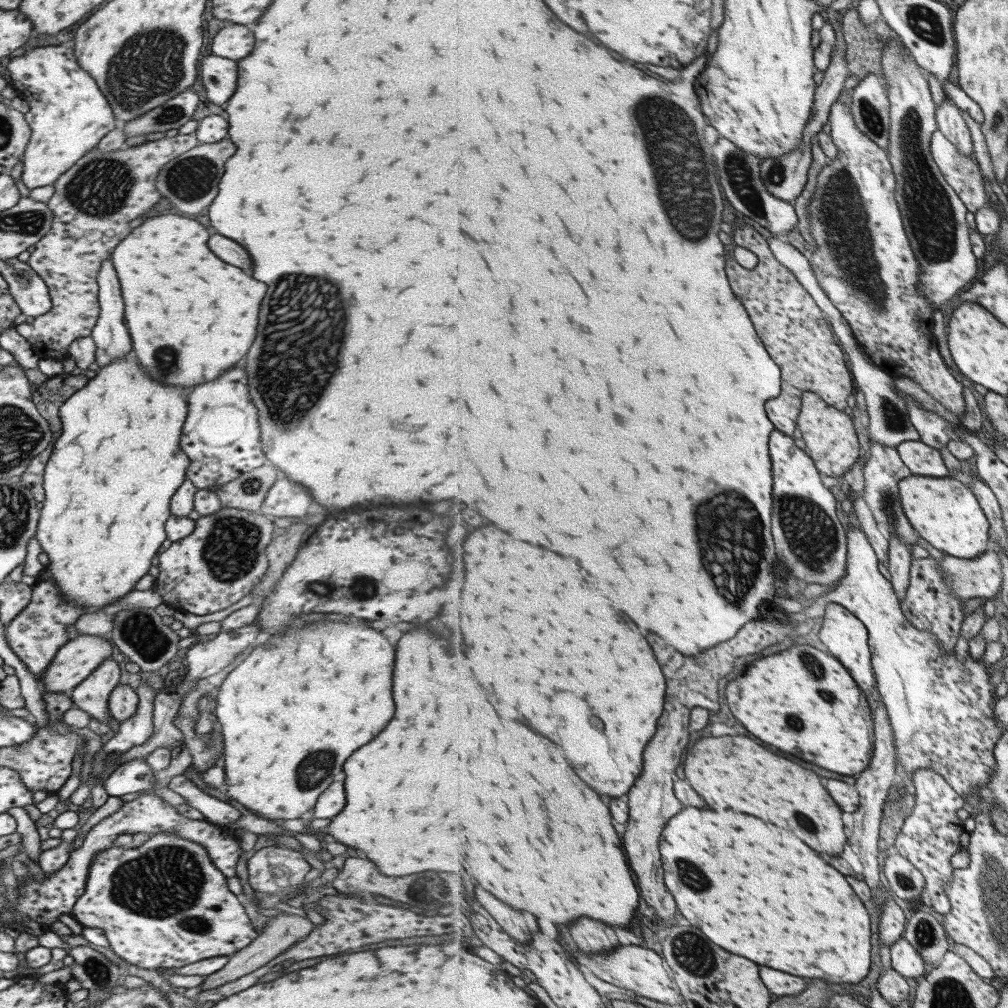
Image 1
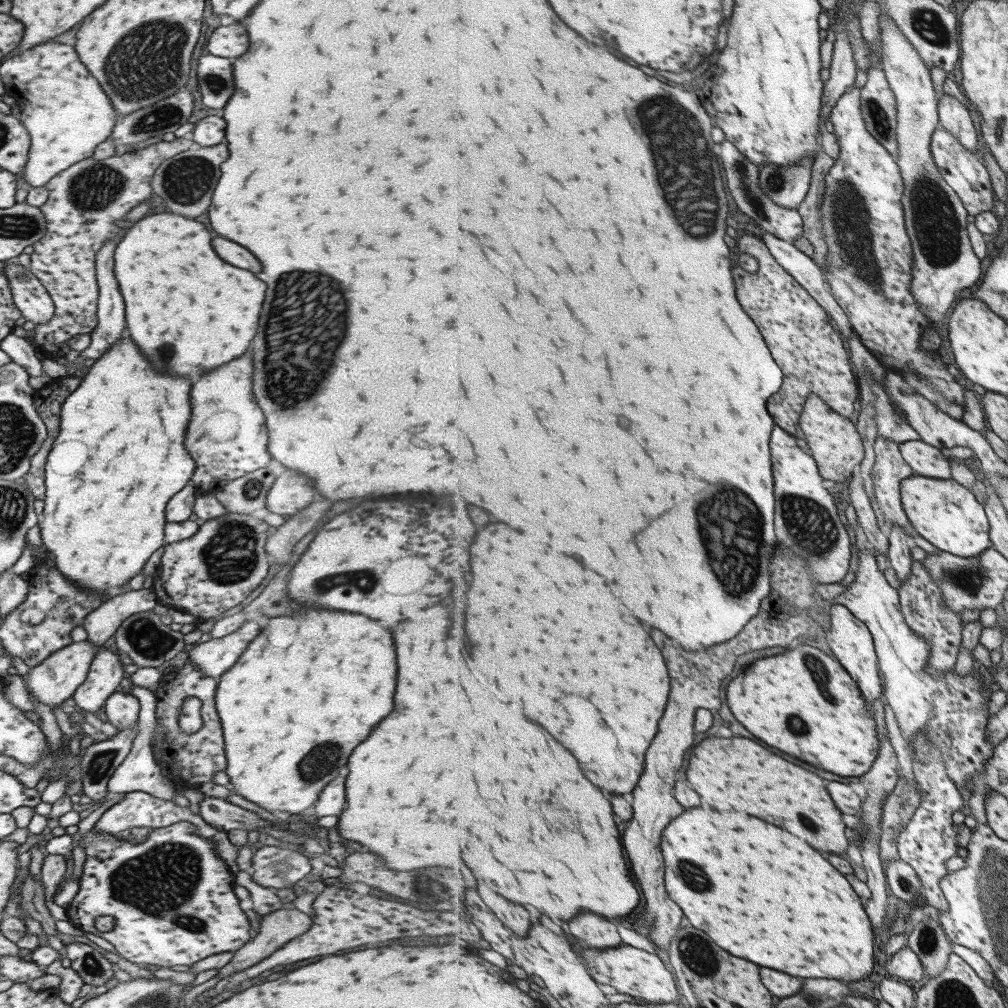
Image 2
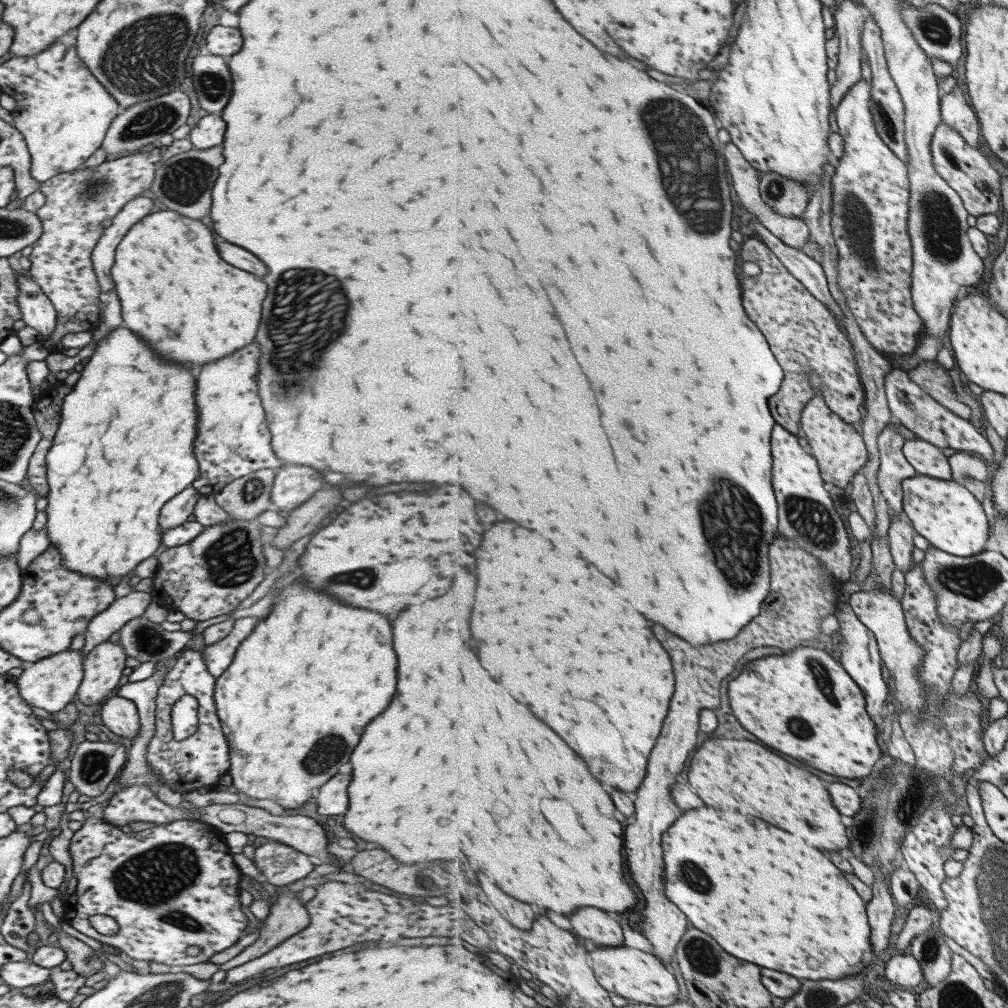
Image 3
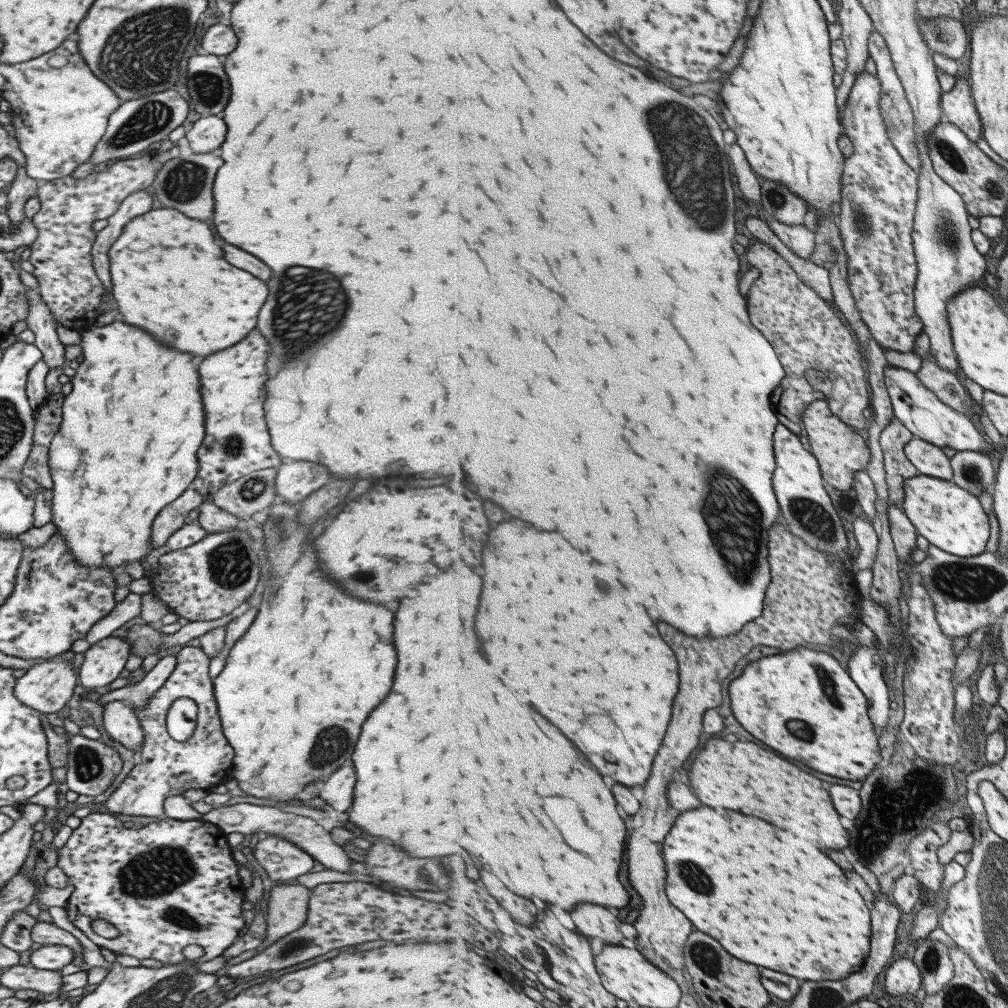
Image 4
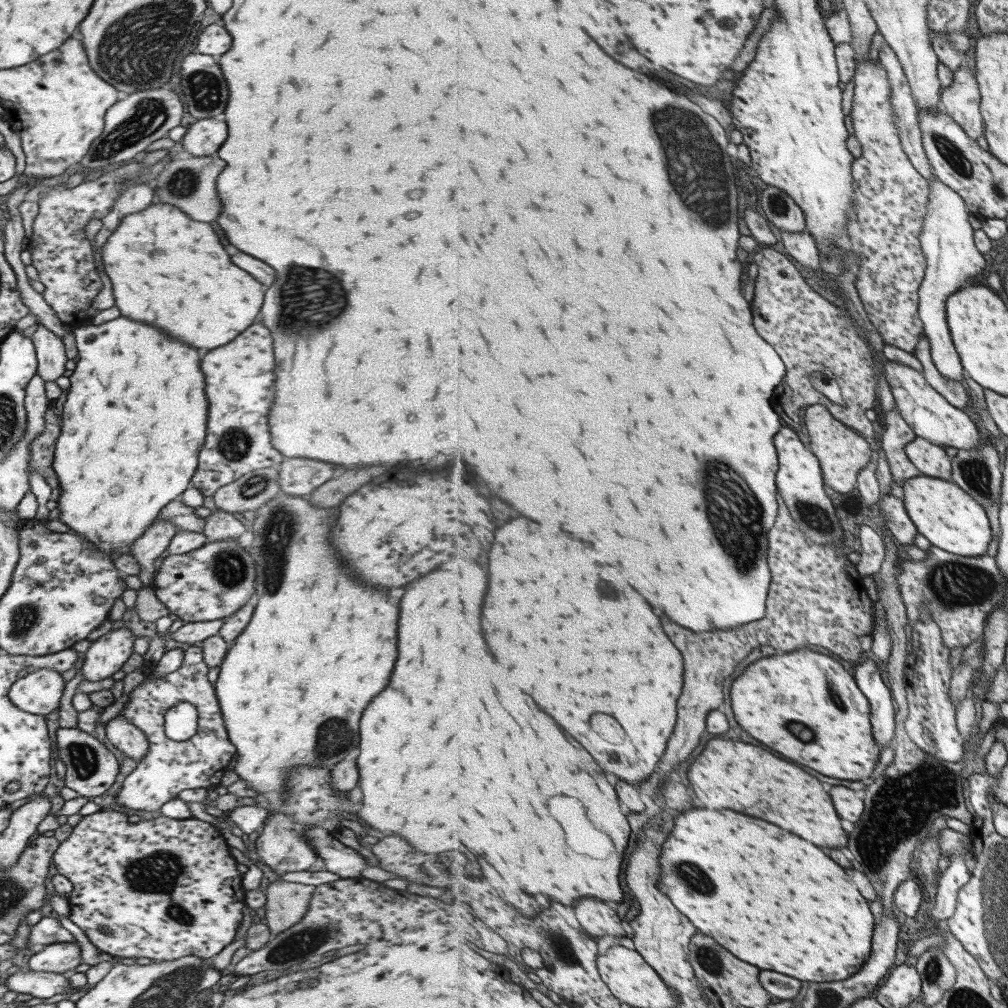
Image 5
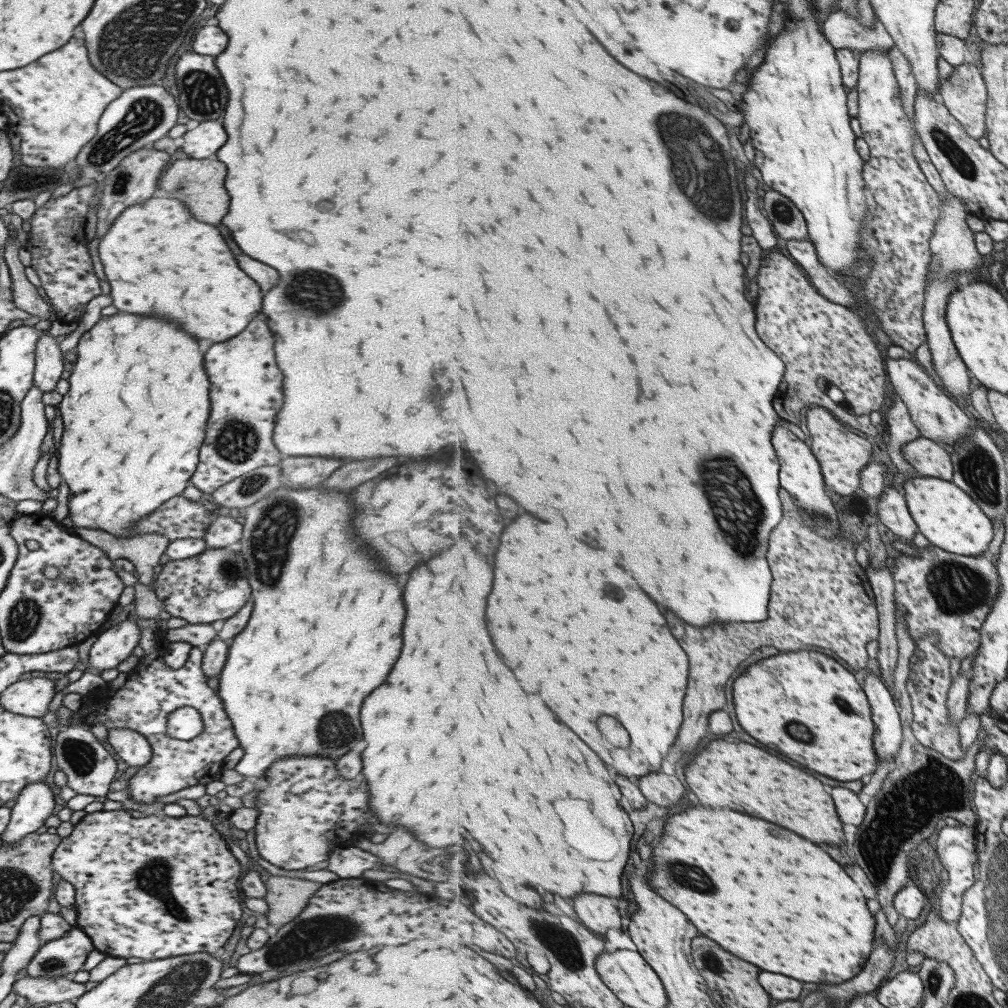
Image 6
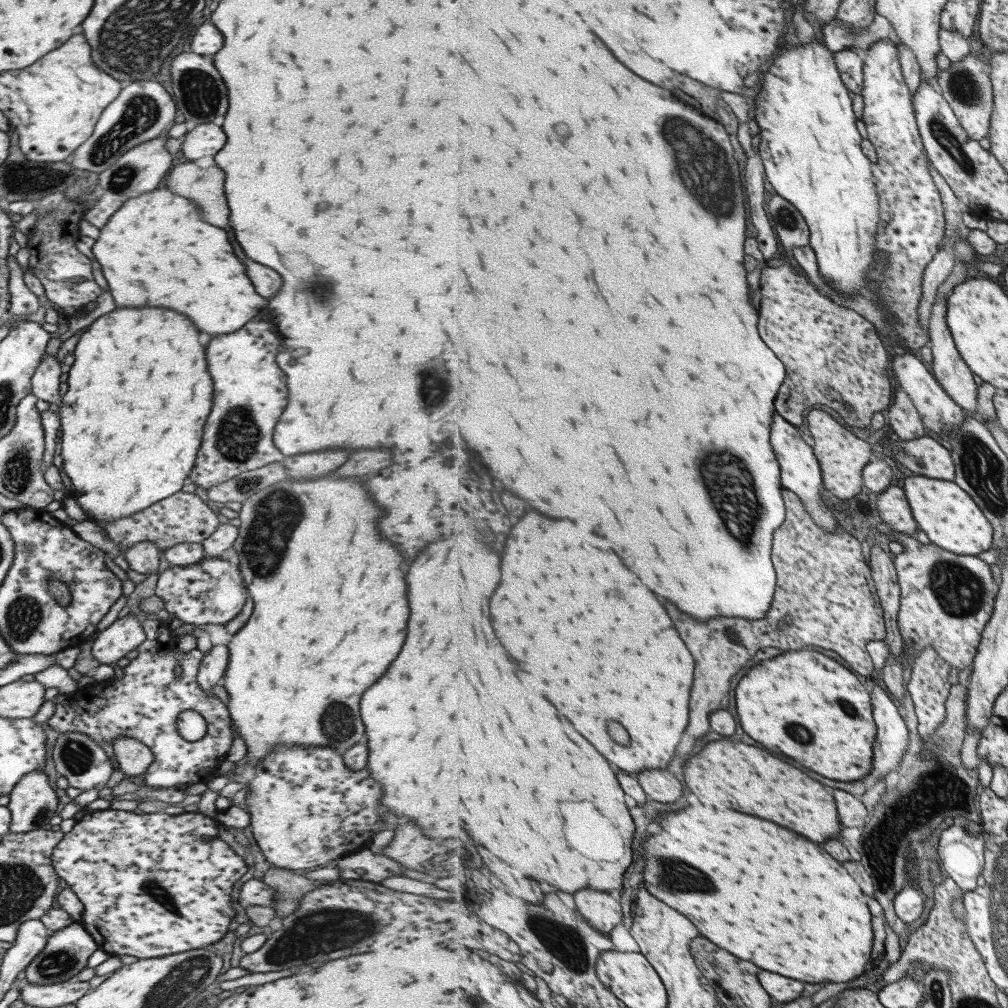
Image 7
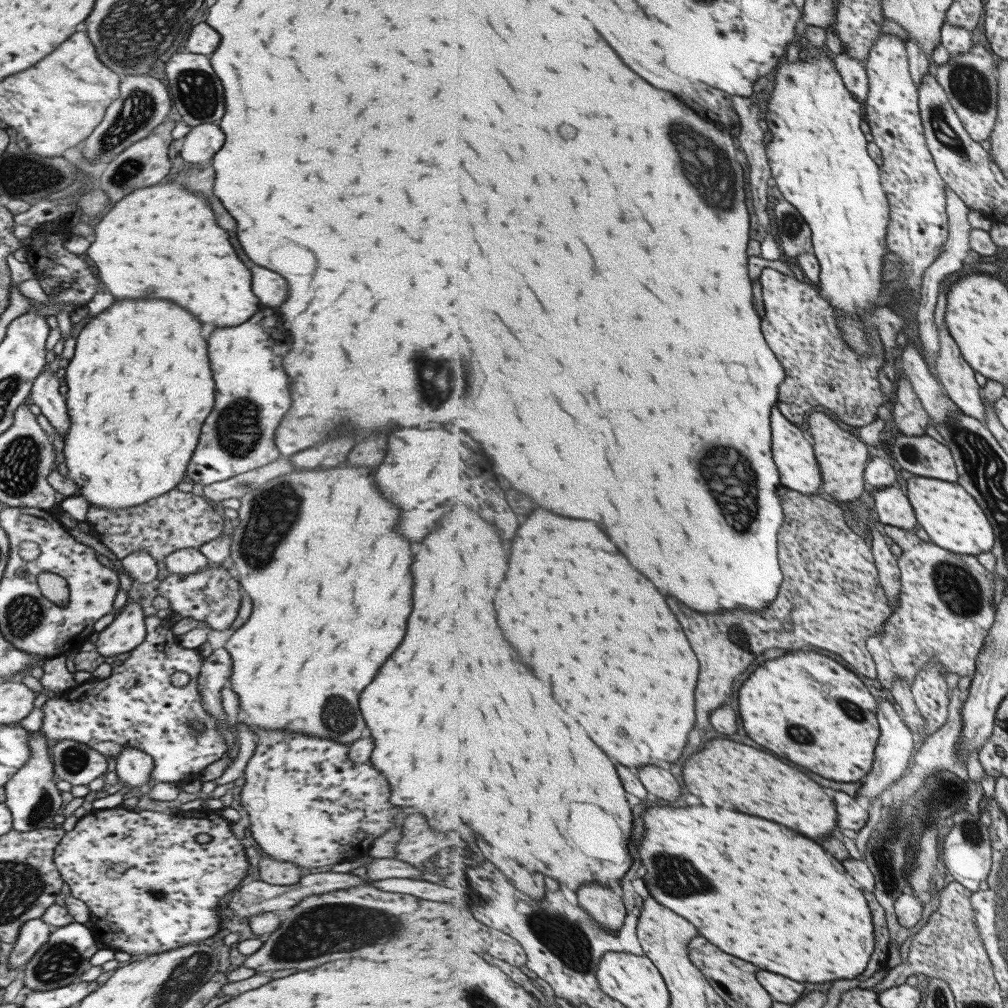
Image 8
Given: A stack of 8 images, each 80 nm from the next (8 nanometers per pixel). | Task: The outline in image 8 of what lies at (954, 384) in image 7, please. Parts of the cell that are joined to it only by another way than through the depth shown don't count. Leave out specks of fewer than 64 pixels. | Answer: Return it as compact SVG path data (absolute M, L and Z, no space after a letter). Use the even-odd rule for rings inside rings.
M946 325L941 327L939 360L937 360L937 372L941 378L941 384L946 388L946 393L957 407L968 416L987 420L986 404L982 396L982 387L975 380L975 369L965 360L957 342L949 334Z

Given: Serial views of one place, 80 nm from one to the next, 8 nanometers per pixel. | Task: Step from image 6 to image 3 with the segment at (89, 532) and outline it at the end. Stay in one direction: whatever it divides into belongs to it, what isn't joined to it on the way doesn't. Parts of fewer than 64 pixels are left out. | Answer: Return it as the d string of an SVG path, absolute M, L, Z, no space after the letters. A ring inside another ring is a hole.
M189 486L168 500L158 514L158 528L160 528L161 534L168 528L183 524L187 516L193 512L199 497L195 488Z

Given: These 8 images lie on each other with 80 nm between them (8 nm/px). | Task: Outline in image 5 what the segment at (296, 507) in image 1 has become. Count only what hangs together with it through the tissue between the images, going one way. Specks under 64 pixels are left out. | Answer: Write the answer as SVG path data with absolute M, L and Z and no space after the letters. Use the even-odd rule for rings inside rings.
M282 457L282 461L277 465L277 472L277 484L281 492L289 496L306 497L313 489L332 478L335 466L318 460Z

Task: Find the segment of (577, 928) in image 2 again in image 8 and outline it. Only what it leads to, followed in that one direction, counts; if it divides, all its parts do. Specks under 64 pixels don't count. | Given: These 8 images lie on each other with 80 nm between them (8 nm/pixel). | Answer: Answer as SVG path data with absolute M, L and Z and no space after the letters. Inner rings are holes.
M599 884L581 886L577 895L581 906L605 928L617 931L624 924L628 908L623 898L609 886L599 886Z

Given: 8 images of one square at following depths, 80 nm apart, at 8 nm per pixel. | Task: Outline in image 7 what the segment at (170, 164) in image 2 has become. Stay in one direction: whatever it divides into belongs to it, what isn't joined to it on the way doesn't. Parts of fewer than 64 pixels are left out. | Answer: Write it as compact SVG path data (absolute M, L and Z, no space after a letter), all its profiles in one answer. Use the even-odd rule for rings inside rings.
M185 161L172 166L166 175L164 187L173 194L193 200L205 222L217 228L229 224L229 210L223 196L223 172L219 168L215 165L200 168L193 161Z

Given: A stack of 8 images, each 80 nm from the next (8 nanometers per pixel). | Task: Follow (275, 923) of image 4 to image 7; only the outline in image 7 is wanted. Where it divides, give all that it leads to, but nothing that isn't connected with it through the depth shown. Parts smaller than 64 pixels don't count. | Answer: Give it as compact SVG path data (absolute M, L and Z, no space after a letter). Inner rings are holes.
M266 863L261 880L273 891L271 908L275 911L276 917L281 919L298 907L298 902L307 892L320 886L303 874L285 868L272 867Z

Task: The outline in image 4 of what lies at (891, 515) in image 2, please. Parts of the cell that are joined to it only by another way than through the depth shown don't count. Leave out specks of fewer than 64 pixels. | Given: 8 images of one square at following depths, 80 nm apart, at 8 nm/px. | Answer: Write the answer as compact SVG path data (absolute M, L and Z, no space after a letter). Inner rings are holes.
M897 418L889 423L880 438L885 455L887 471L885 478L889 484L890 500L902 509L905 500L903 492L905 482L920 475L920 470L906 455L907 443L913 438L915 435Z

